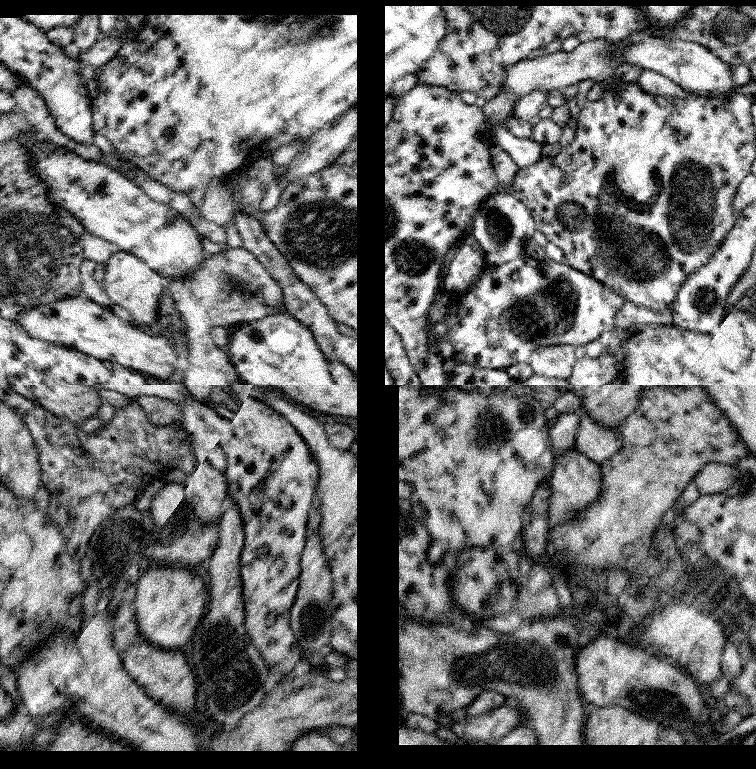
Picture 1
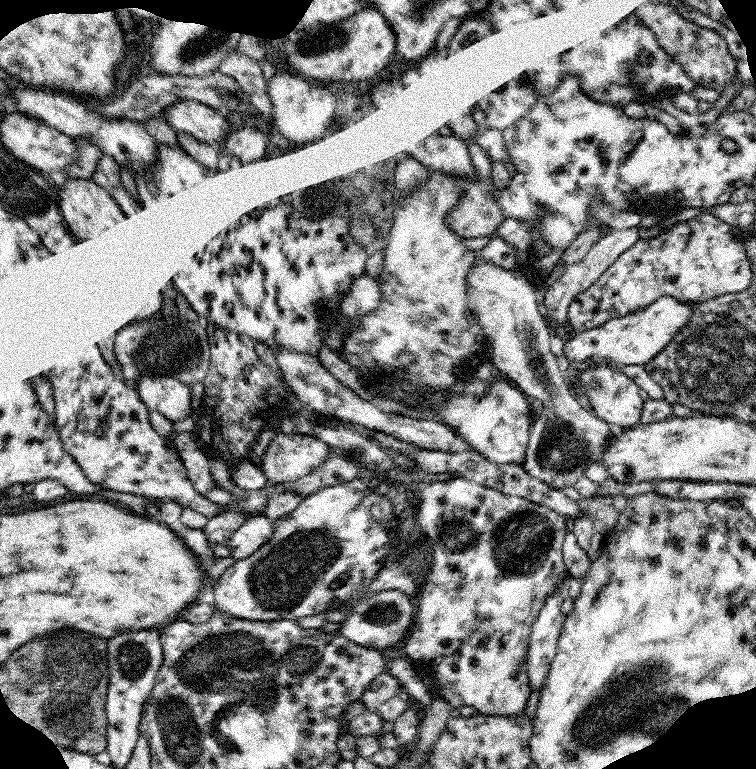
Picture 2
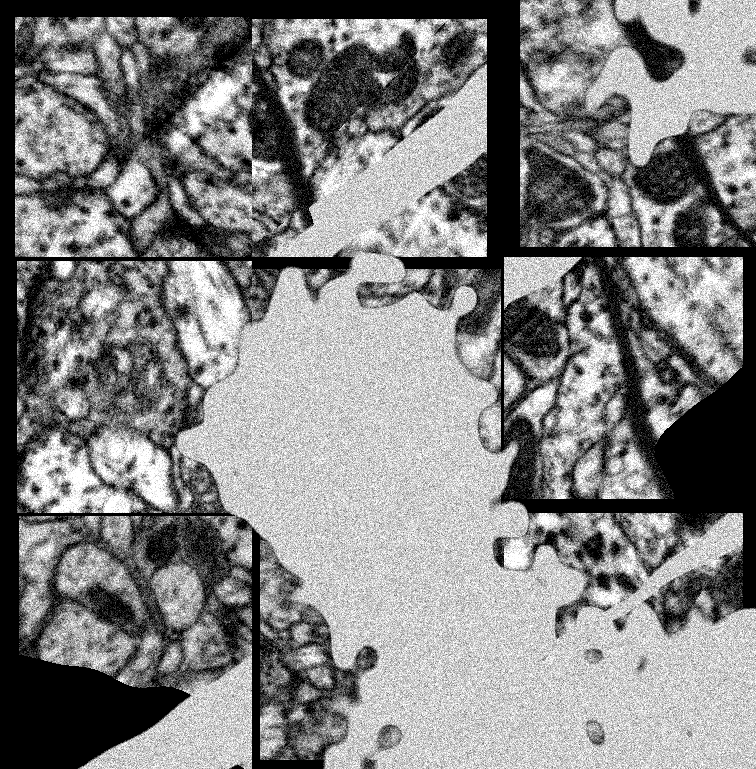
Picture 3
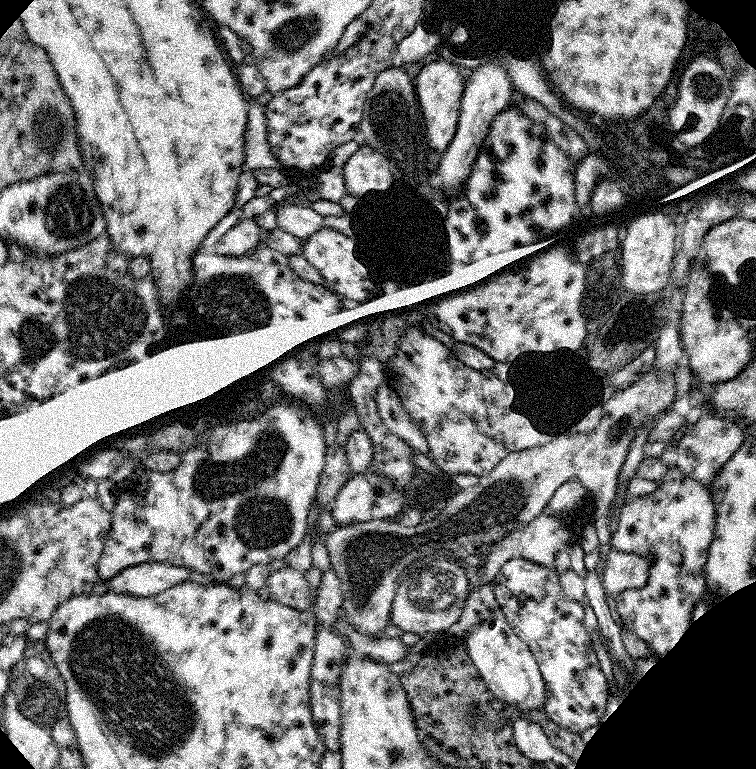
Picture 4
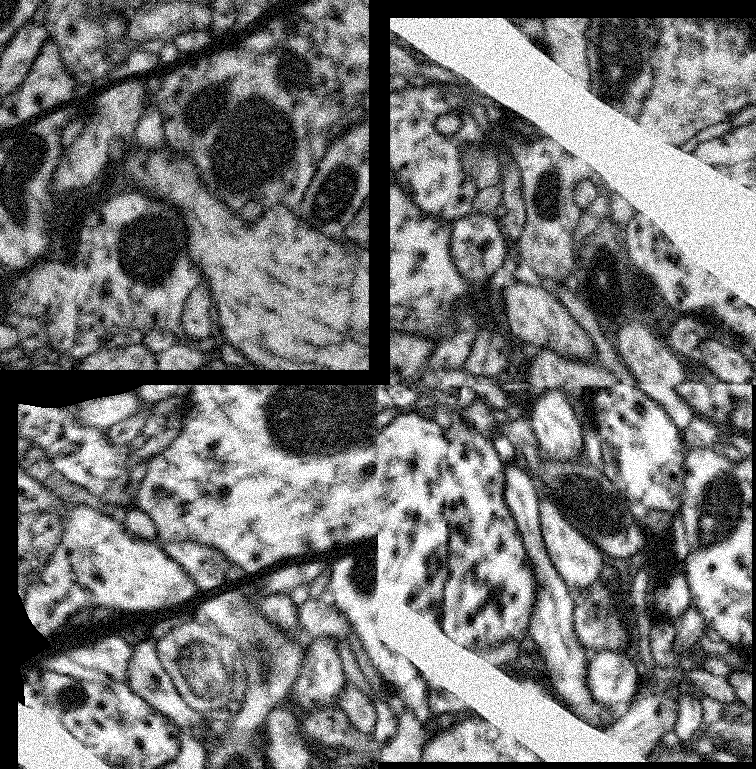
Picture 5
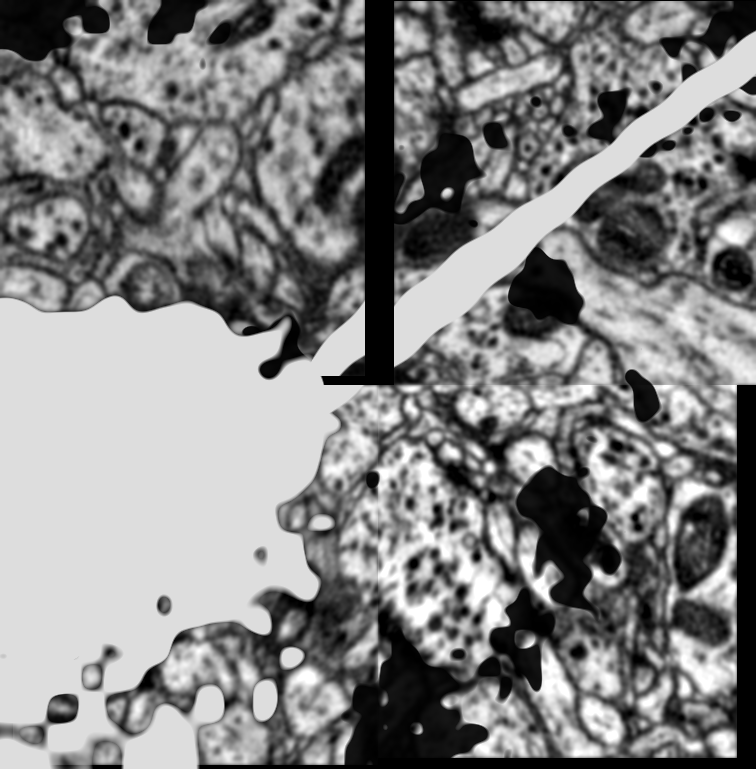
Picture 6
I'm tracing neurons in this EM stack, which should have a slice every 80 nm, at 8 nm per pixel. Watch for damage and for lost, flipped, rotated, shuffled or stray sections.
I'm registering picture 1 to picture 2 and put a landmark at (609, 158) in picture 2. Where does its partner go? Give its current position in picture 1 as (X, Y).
(444, 455)

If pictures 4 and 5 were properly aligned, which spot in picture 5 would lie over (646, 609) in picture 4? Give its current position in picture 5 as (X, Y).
(414, 114)

